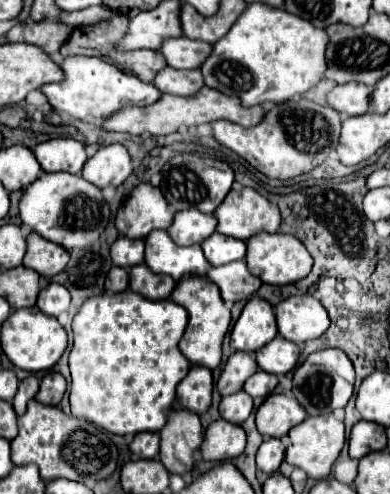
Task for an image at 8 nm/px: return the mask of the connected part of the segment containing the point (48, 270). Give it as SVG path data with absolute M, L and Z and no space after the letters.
M35 232L27 236L27 254L23 266L33 268L45 278L51 278L59 274L67 266L67 262L69 262L69 252L63 246L51 244L49 240L43 240L43 236Z

